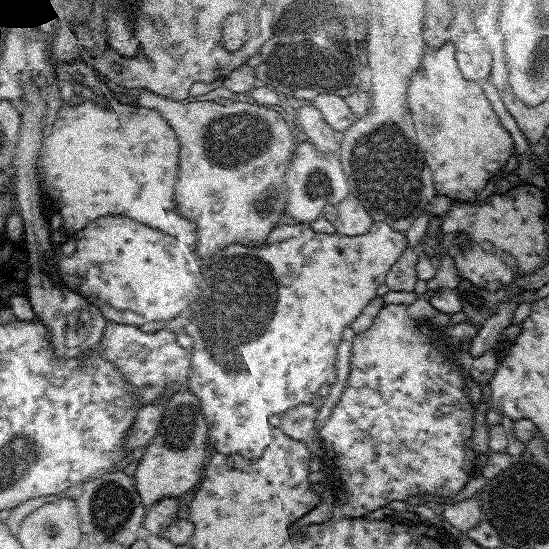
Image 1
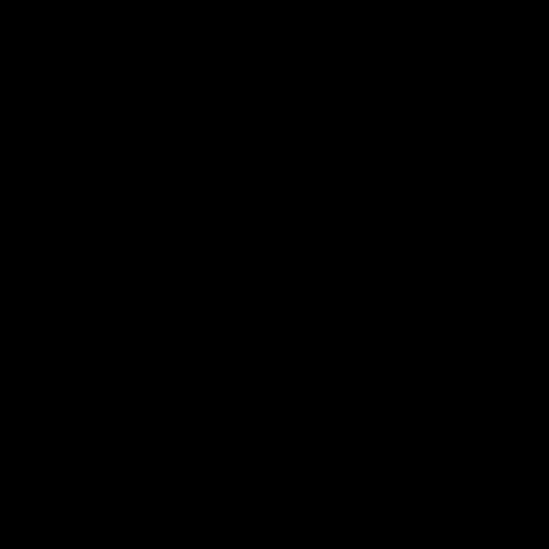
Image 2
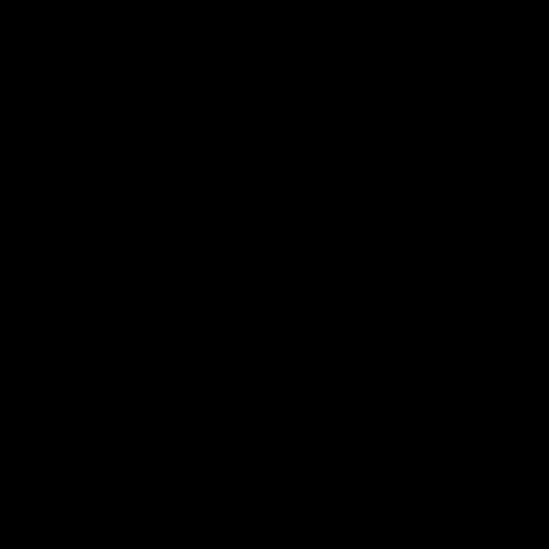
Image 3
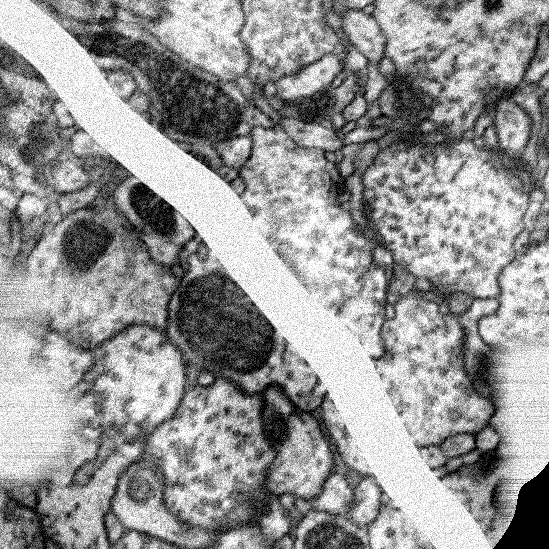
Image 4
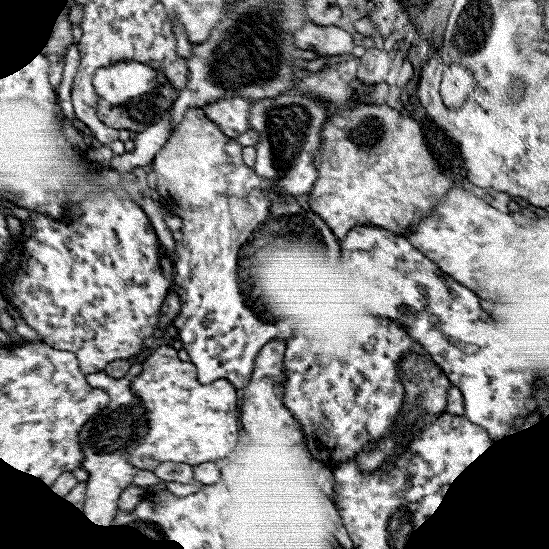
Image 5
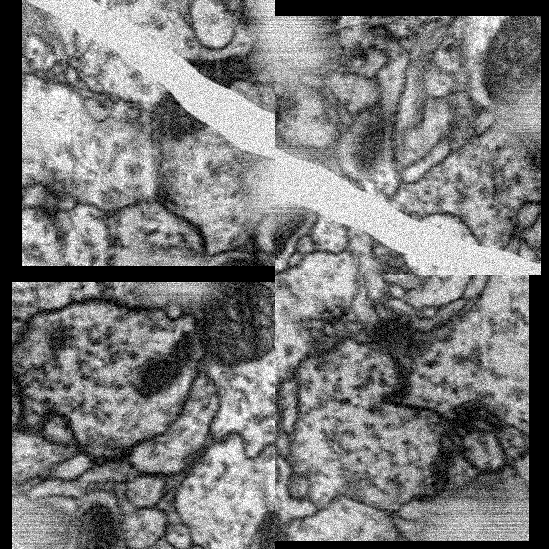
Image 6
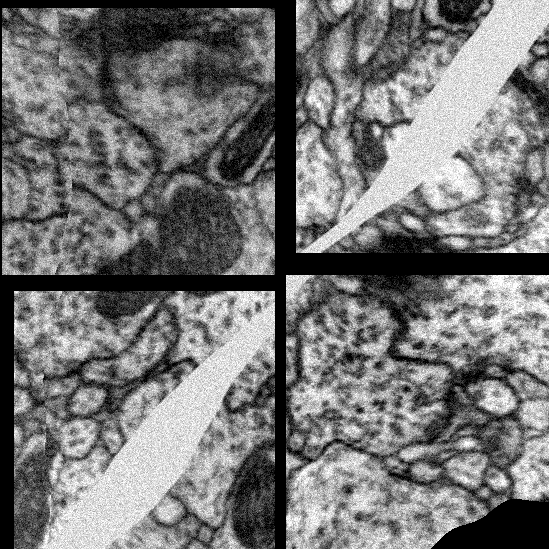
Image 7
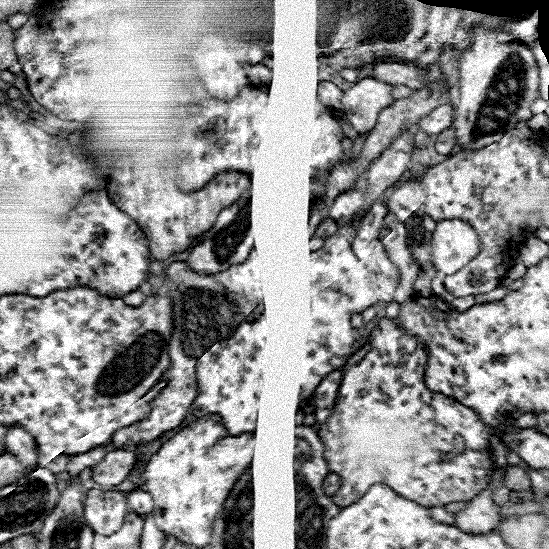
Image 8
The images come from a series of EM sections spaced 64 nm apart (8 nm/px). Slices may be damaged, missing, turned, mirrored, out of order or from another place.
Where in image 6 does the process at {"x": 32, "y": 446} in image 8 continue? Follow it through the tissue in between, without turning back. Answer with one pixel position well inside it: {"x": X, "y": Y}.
{"x": 56, "y": 429}

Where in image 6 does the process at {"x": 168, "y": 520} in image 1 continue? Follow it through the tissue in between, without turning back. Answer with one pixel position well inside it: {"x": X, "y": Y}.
{"x": 144, "y": 492}

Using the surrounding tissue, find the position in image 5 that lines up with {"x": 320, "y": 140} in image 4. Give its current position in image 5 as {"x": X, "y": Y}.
{"x": 152, "y": 148}

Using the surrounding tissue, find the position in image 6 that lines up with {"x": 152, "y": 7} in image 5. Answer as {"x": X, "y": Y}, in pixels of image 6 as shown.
{"x": 461, "y": 162}

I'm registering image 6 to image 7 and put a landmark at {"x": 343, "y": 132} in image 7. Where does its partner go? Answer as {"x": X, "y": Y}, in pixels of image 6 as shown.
{"x": 360, "y": 252}

